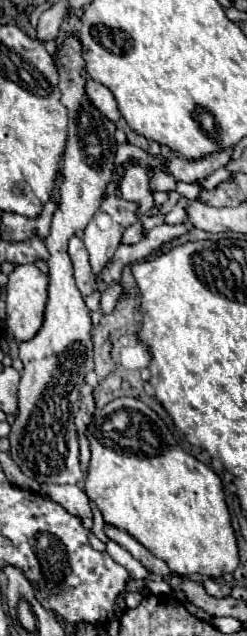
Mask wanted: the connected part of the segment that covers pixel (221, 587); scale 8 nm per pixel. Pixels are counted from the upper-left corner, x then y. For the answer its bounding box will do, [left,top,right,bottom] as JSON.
[203,578,231,598]

